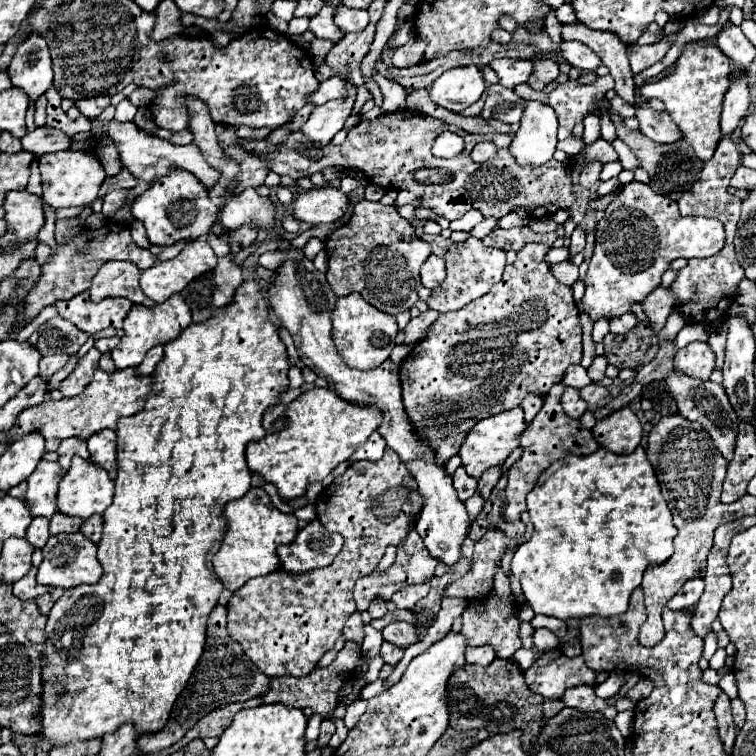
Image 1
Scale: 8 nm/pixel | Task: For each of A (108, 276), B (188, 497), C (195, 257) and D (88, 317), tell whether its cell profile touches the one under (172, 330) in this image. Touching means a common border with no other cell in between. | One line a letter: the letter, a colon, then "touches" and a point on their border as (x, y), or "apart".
A: touches (144, 305)
B: touches (178, 336)
C: touches (168, 298)
D: touches (126, 316)

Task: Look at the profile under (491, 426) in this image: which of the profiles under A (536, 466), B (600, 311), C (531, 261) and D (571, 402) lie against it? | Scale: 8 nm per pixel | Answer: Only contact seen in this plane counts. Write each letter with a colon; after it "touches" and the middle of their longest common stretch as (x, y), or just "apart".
A: touches (521, 433)
B: apart
C: touches (483, 419)
D: apart

